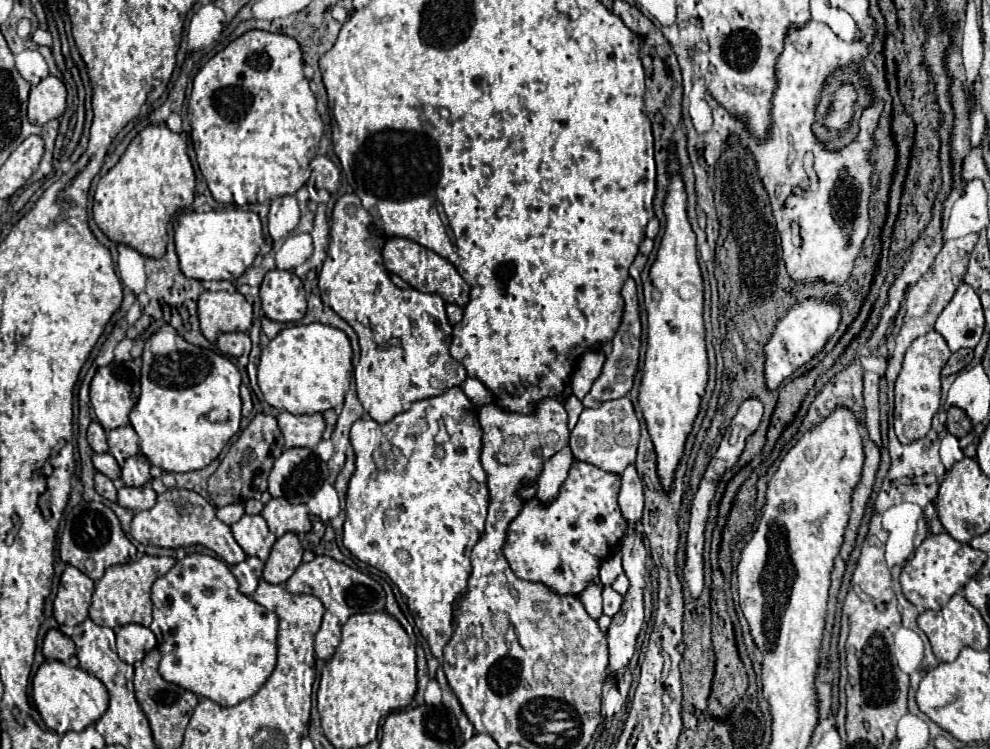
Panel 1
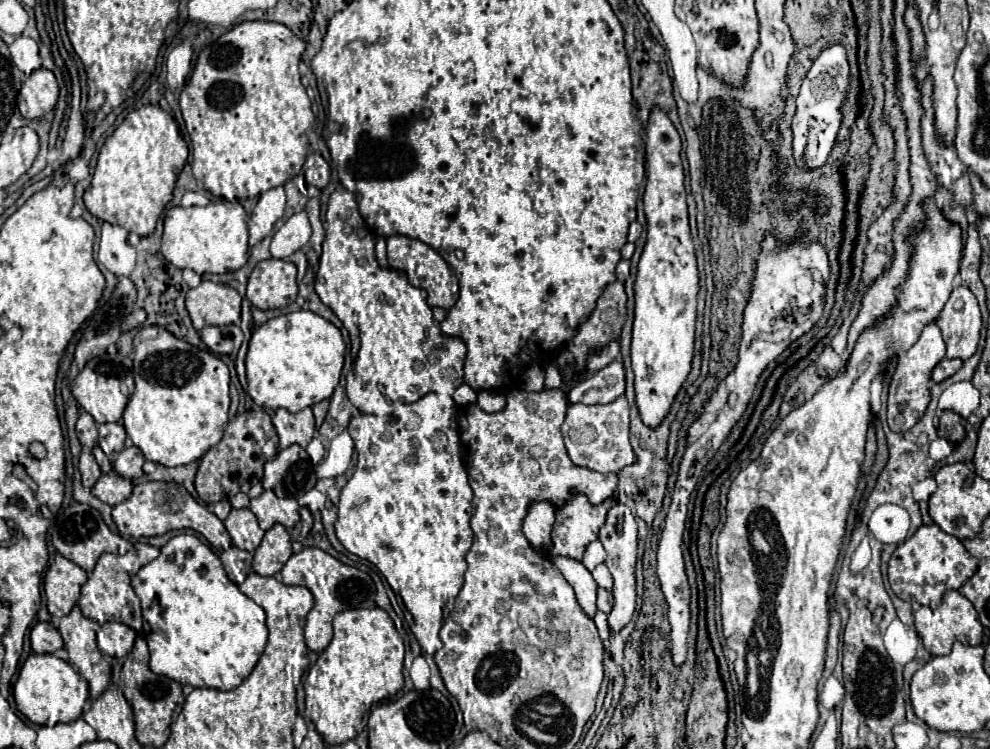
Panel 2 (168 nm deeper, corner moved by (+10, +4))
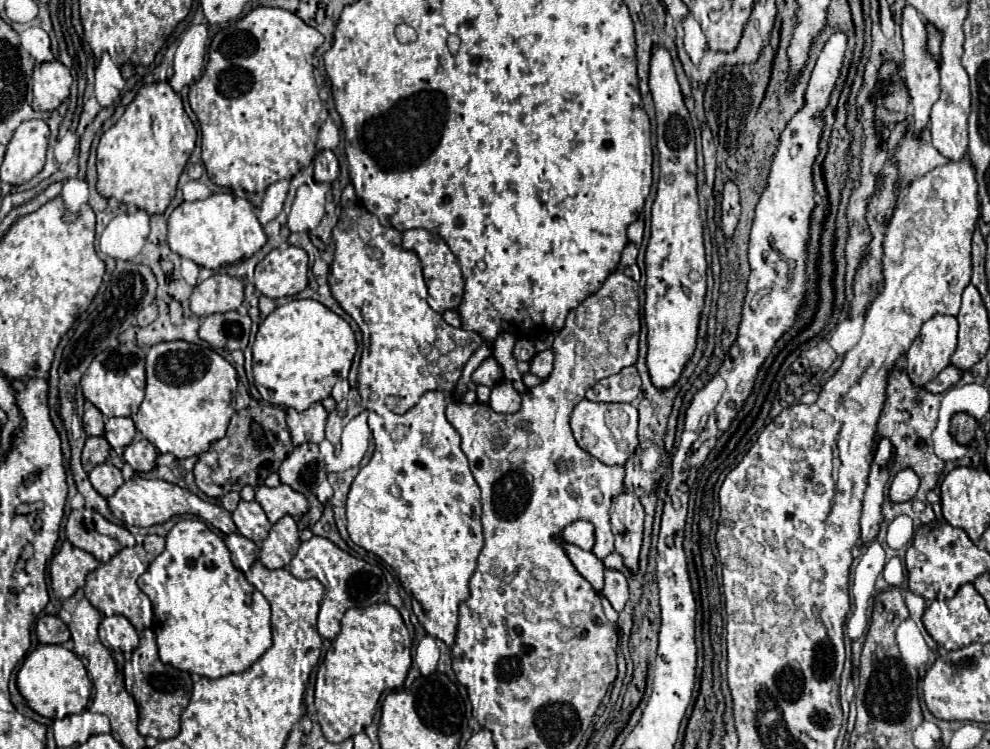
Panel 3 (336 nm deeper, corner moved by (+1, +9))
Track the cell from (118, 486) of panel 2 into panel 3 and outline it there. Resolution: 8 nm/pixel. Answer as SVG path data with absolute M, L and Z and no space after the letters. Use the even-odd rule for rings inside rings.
M103 462L99 466L95 466L89 472L89 480L93 484L93 488L101 494L101 496L111 496L121 484L123 484L123 476L121 470L115 468L111 462Z

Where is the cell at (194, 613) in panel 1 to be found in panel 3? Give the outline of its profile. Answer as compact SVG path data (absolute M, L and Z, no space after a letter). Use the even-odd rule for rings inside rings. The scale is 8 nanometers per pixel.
M197 518L179 520L165 540L165 550L137 580L153 604L159 658L179 670L207 678L247 670L271 648L269 602L233 566L225 542L205 522Z

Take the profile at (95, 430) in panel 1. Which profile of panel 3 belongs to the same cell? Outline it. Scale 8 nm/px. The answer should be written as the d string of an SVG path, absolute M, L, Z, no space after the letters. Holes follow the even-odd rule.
M85 402L83 430L87 436L103 436L103 414L91 402Z

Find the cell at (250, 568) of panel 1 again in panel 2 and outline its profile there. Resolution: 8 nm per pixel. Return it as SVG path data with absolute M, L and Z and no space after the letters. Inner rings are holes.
M230 547L228 551L220 553L220 559L222 559L222 565L224 565L228 579L236 585L240 585L246 579L246 575L252 571L252 559L254 557L248 551Z

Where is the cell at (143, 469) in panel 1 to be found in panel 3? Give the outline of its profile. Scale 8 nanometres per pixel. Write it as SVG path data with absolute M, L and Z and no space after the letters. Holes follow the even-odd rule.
M137 438L125 448L125 462L129 462L135 472L153 470L155 460L157 460L157 448L147 438Z

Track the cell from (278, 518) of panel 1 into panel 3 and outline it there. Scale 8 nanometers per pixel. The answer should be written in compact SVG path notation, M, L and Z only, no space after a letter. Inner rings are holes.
M281 484L277 488L261 486L257 490L255 500L263 506L263 510L265 510L271 524L275 524L285 514L297 518L297 516L303 516L309 510L307 498L301 492L295 492L287 484Z

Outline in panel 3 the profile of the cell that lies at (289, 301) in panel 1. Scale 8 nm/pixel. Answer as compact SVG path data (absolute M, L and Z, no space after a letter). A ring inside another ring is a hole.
M279 246L255 266L255 288L269 298L295 296L307 286L307 252L297 246Z

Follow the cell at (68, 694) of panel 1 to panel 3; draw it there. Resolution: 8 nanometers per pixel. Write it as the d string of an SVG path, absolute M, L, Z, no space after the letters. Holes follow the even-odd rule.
M41 644L31 654L27 654L23 666L17 672L17 688L21 696L27 700L29 708L33 708L37 714L45 718L65 718L69 714L83 712L89 704L93 682L83 666L83 662L77 658L75 652L53 644Z

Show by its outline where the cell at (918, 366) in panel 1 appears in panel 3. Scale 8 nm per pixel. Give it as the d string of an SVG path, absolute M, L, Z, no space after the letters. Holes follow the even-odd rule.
M935 314L923 324L921 334L913 340L905 354L907 374L913 386L921 388L921 384L927 384L949 366L957 348L957 328L957 318L945 314Z

